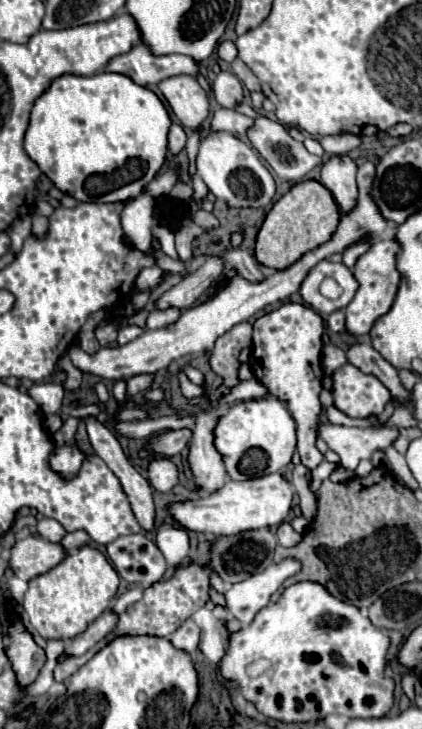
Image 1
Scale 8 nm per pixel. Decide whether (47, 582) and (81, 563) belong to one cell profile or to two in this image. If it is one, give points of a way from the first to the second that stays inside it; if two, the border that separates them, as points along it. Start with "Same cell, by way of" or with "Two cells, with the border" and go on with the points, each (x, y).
Same cell, by way of (63, 568)

